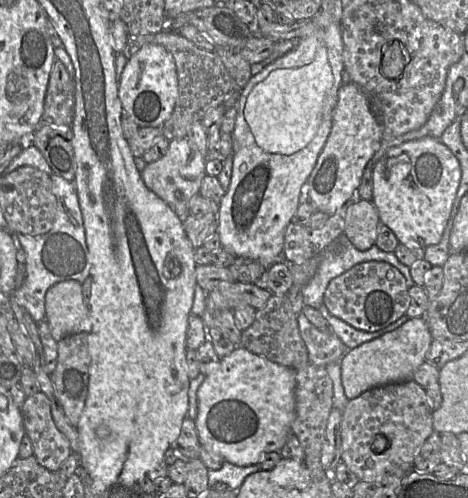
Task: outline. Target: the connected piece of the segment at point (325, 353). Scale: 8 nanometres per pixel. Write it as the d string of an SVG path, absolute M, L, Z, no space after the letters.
M302 312L297 315L297 322L310 364L326 368L328 364L340 361L351 350L332 329L319 330Z

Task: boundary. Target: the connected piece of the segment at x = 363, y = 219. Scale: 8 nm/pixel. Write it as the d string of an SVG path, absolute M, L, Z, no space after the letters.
M361 199L347 210L344 234L358 250L365 251L375 244L379 223L375 205Z

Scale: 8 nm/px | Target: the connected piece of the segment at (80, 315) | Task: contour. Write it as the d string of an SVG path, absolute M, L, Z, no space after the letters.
M65 280L47 290L45 320L57 342L70 334L91 331L90 310L84 299L81 283Z

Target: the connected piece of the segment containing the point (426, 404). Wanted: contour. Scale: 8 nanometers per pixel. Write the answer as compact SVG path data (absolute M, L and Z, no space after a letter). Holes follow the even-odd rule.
M414 380L367 390L357 398L349 400L342 411L341 461L360 481L366 482L380 480L393 468L401 468L405 473L414 470L415 456L434 432L433 412L425 389ZM377 435L383 435L387 439L387 449L382 453L372 450Z

